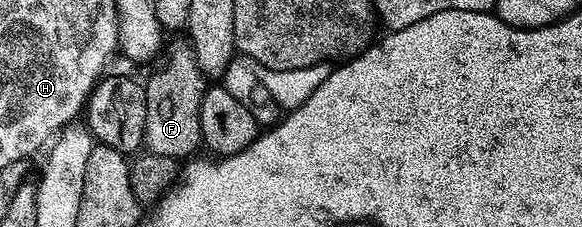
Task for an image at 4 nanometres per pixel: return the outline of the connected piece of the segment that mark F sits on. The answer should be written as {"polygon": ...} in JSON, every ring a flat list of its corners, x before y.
{"polygon":[[189,39,174,40,161,49,158,69,144,80,146,89,145,147,156,155,190,158,202,144,200,102,208,87]]}

